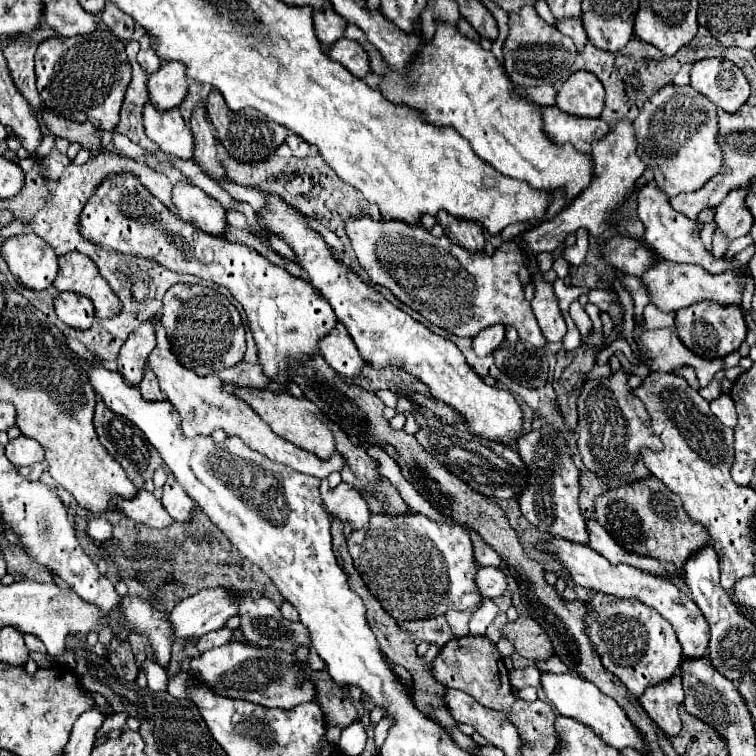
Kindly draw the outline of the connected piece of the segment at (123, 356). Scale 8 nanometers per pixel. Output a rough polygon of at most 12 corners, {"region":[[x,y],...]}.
{"region":[[155,322],[137,326],[125,340],[117,372],[139,384],[155,348]]}

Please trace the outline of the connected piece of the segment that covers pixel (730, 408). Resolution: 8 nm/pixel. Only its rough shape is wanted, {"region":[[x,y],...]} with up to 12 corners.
{"region":[[729,394],[711,402],[711,412],[729,428],[737,414]]}

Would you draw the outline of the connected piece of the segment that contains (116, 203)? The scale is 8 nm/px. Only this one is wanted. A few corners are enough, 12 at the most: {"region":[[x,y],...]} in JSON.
{"region":[[133,174],[83,208],[101,248],[225,286],[279,390],[337,318],[319,290],[183,222]]}

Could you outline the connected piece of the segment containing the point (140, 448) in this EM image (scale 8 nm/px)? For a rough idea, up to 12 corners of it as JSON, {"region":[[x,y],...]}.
{"region":[[101,400],[101,444],[141,490],[163,466],[159,452],[127,418]]}

